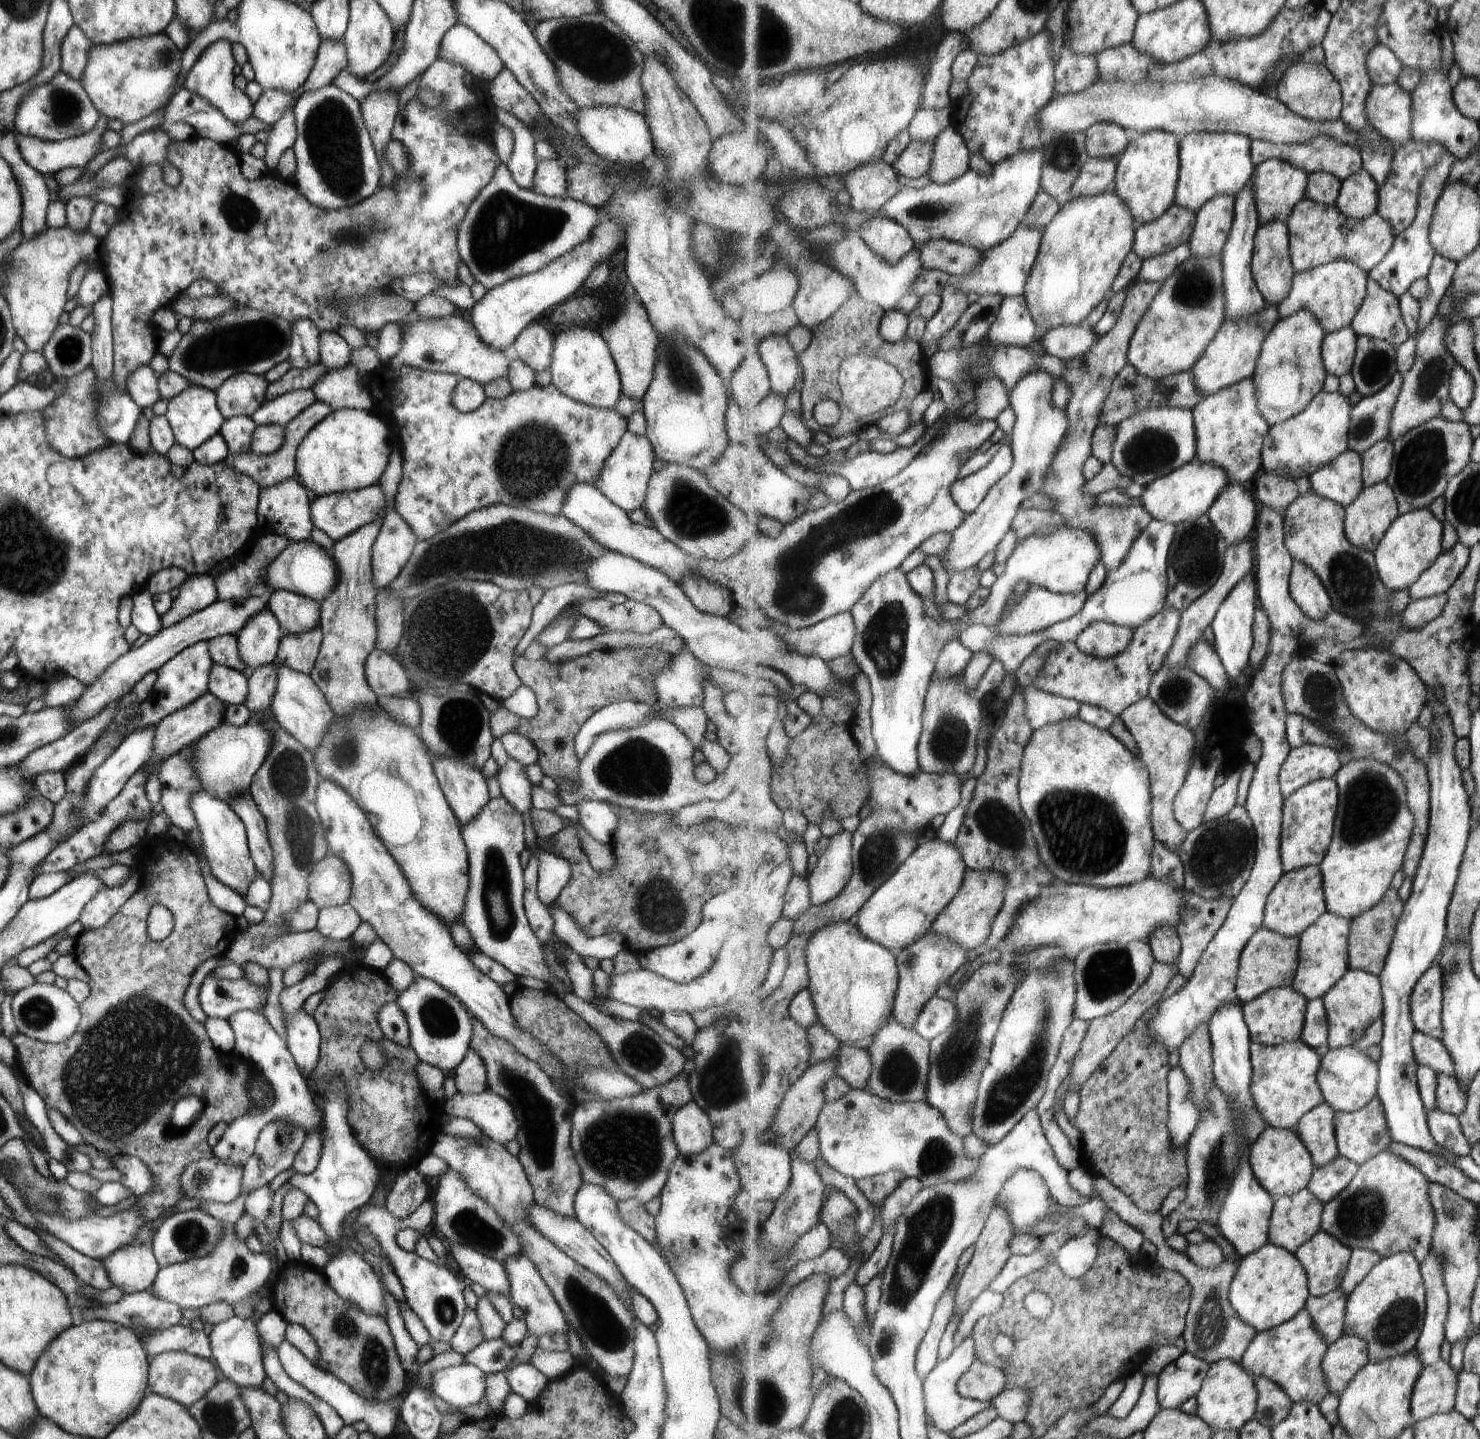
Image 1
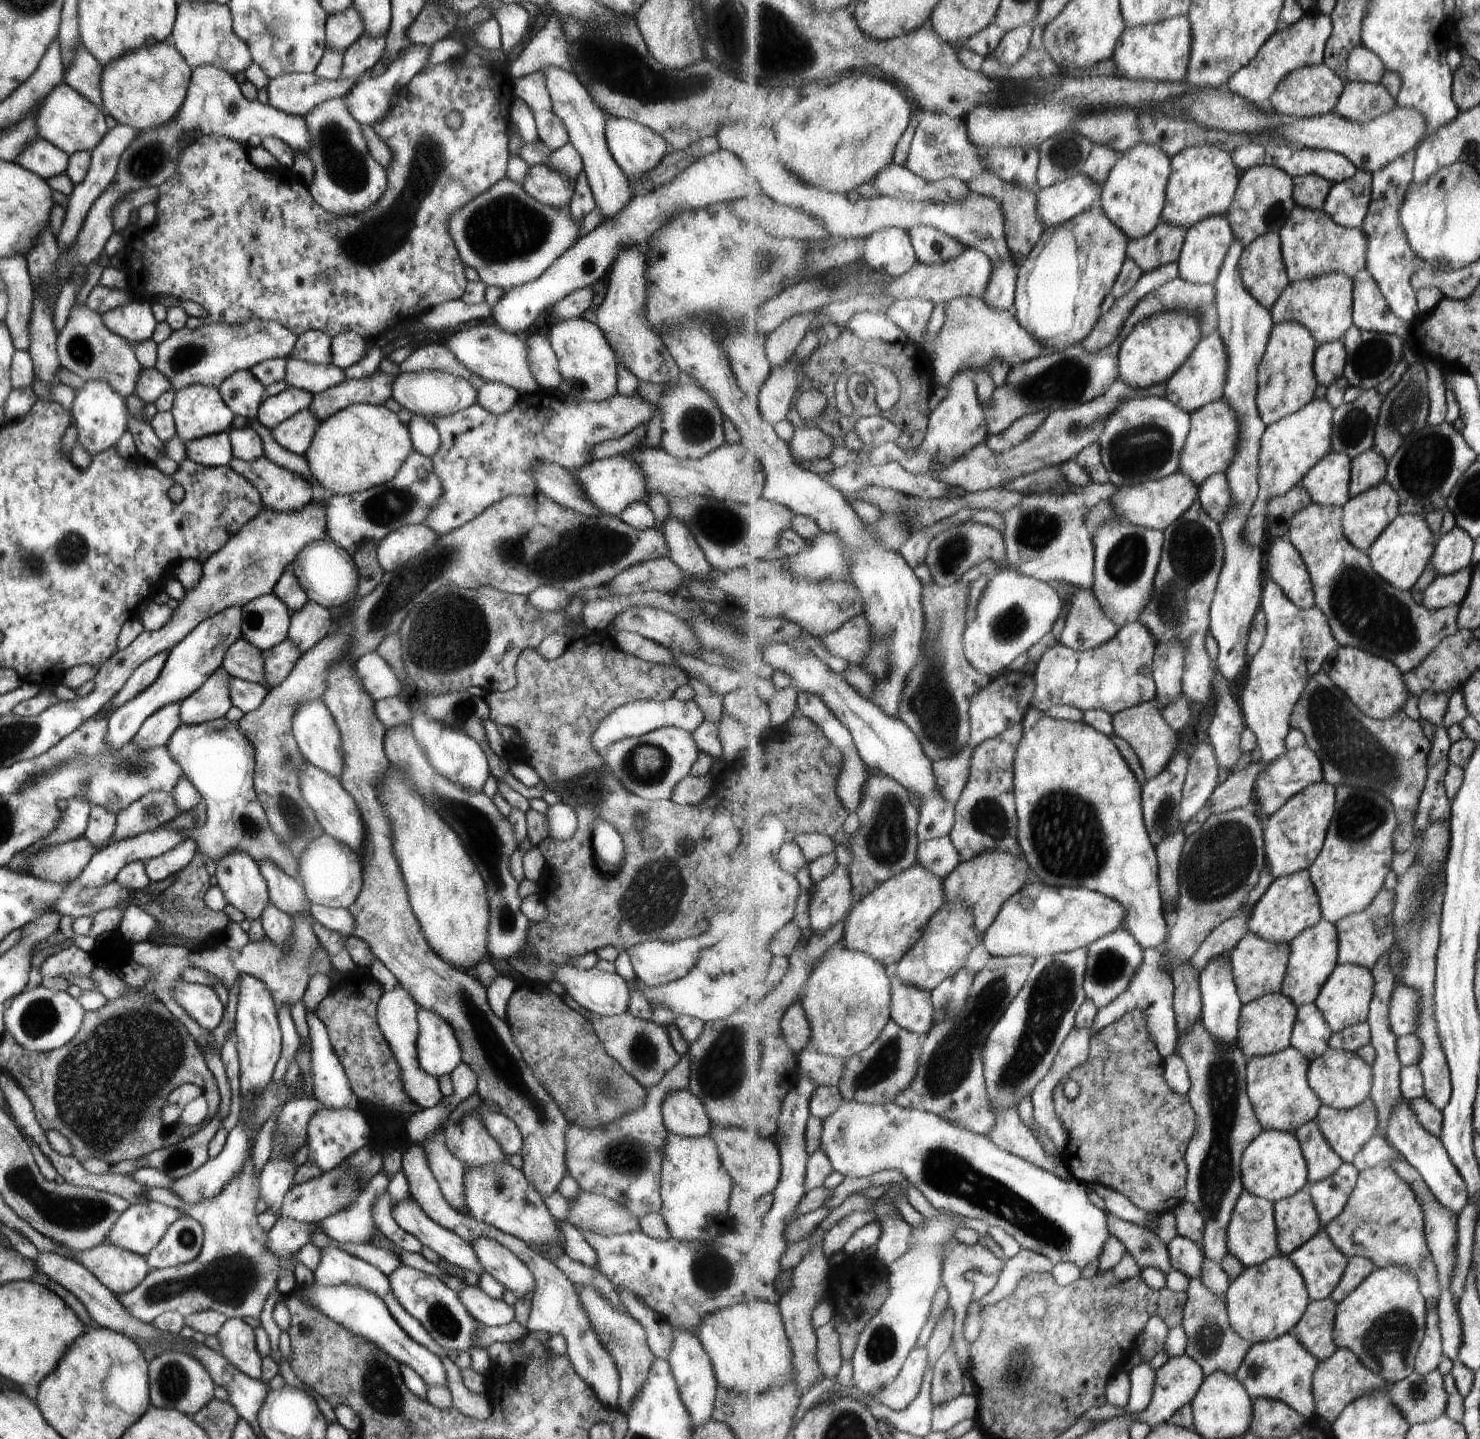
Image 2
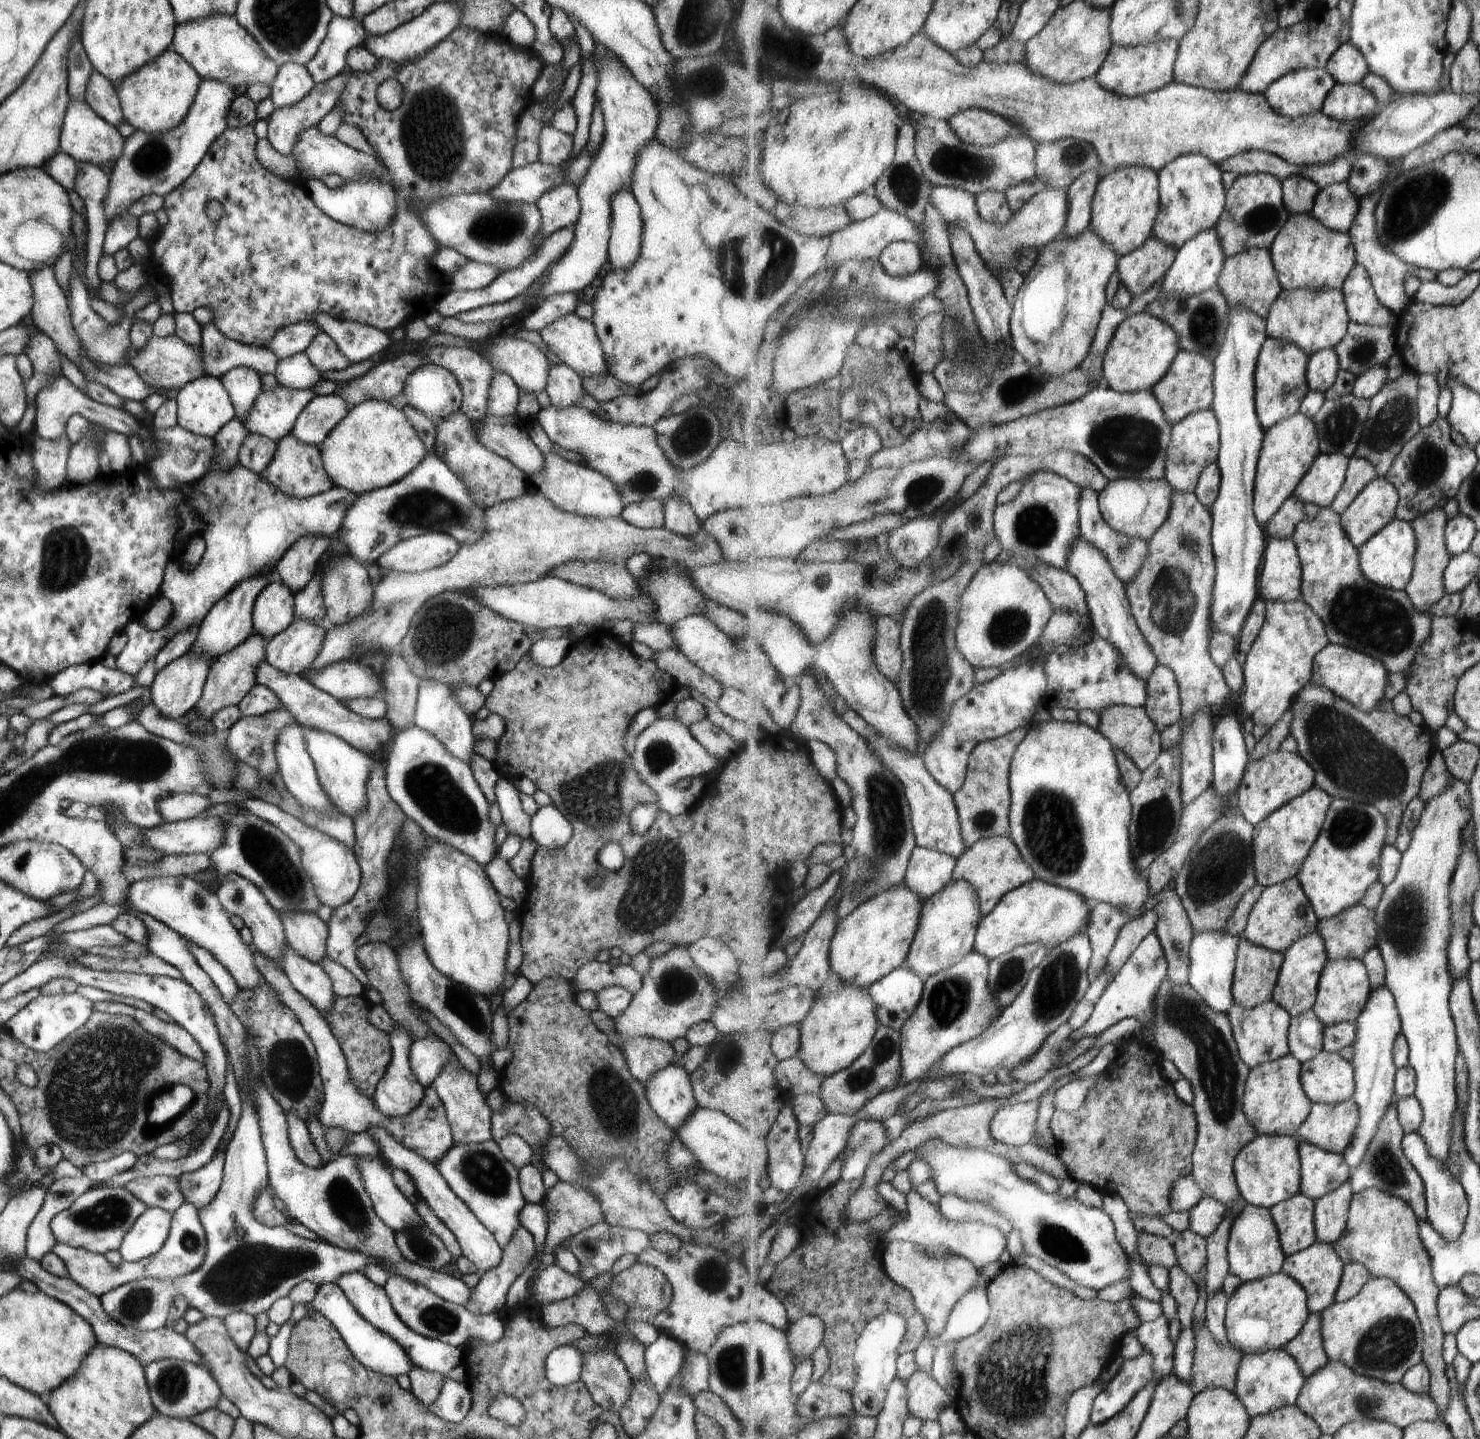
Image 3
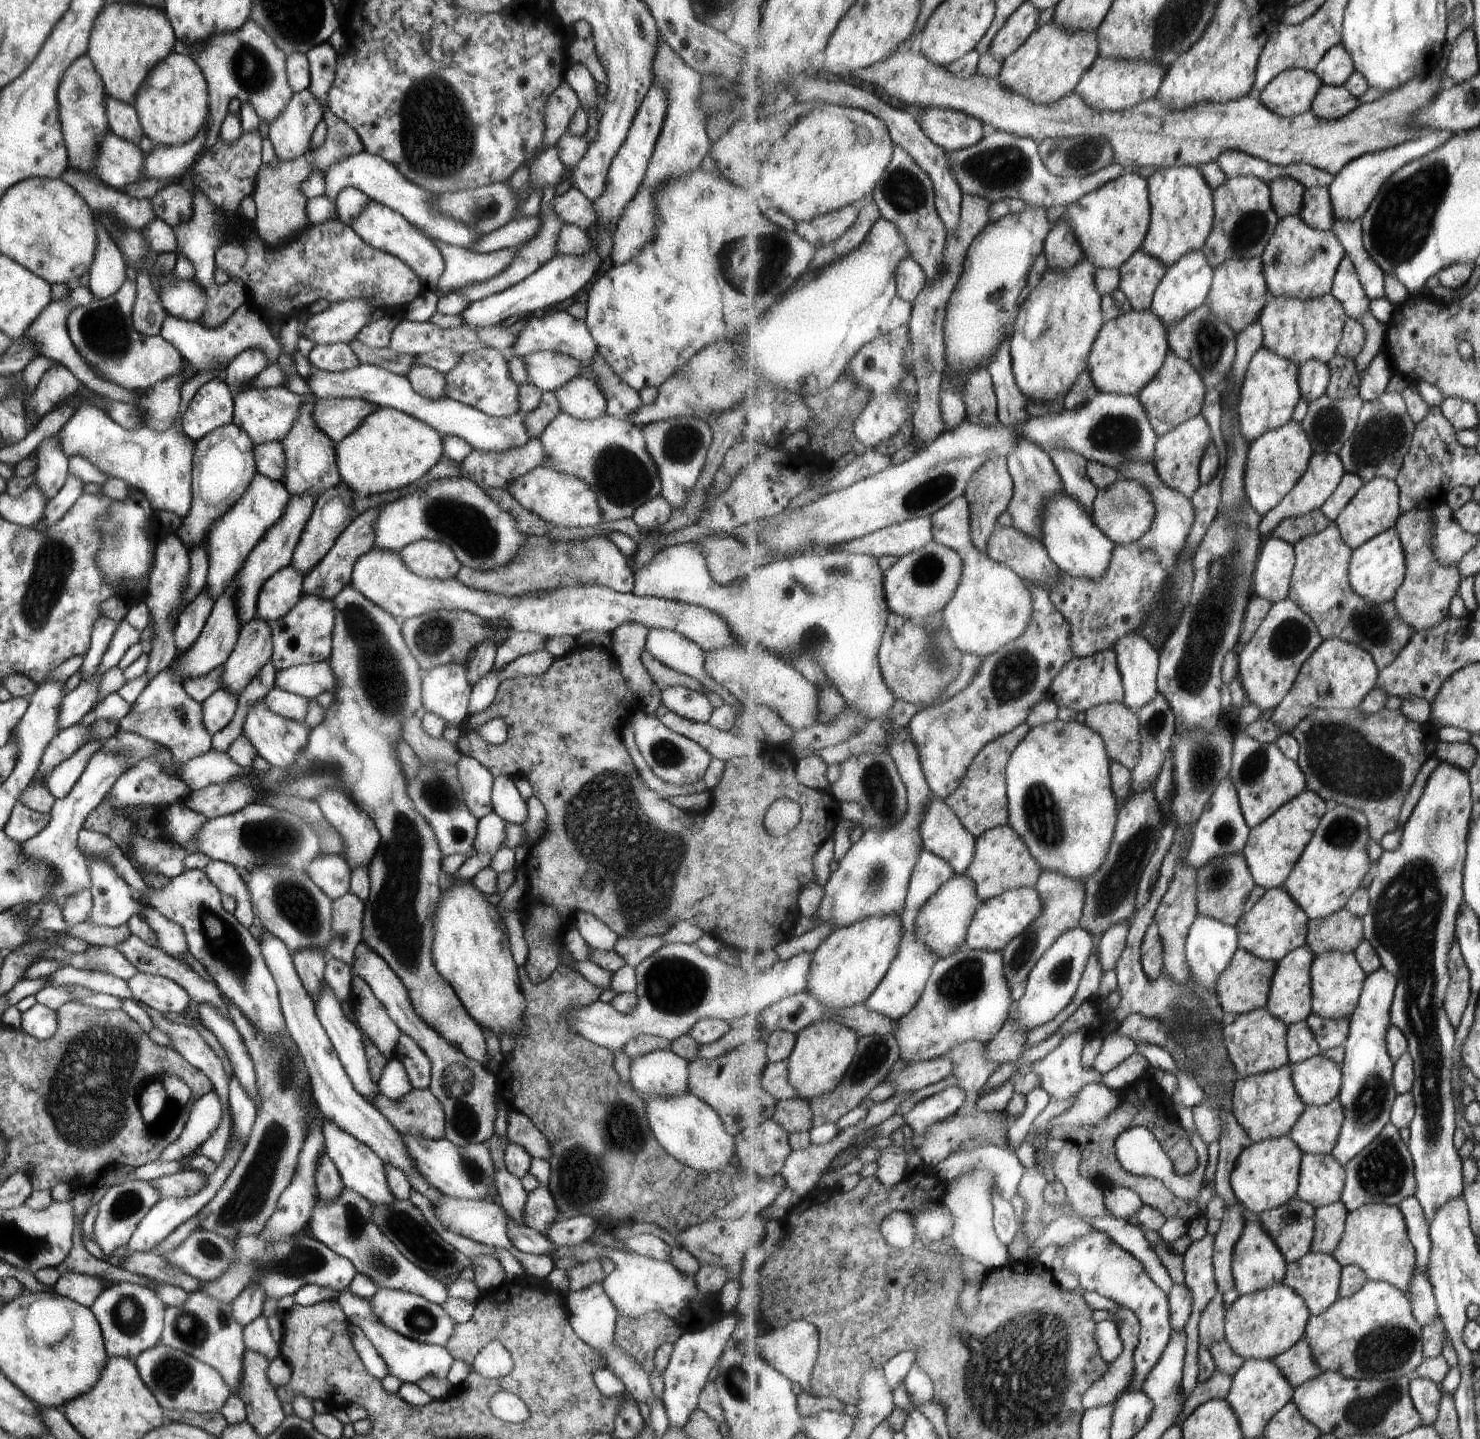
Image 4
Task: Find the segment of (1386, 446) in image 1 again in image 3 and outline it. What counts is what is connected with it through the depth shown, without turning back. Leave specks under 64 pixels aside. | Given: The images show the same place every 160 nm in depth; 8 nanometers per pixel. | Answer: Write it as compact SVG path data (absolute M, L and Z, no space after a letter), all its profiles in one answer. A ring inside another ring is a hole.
M1359 457L1351 458L1344 486L1336 496L1336 500L1331 508L1337 514L1342 515L1353 504L1353 501L1356 500L1359 493L1372 480L1379 477L1378 474L1379 472L1376 467L1367 459Z

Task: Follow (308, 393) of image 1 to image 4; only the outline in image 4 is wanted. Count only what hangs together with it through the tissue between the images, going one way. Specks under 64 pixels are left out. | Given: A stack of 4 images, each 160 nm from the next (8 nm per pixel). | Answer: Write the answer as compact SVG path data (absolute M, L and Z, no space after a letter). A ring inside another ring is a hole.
M281 385L264 389L245 387L232 393L232 423L244 430L255 445L271 441L281 442L295 420L300 404L300 396Z

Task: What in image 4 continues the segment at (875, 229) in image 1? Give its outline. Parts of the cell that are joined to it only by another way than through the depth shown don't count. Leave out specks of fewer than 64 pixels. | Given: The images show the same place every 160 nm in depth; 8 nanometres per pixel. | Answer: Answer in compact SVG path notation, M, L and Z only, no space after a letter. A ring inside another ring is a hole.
M911 254L900 262L896 281L898 282L898 293L903 300L910 303L915 301L928 283L927 280L924 268Z

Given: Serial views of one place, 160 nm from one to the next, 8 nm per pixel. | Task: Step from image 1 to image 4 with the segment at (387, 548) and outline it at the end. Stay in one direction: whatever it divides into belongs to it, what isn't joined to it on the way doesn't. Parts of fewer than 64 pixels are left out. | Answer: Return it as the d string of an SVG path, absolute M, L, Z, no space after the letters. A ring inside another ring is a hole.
M429 539L406 544L398 556L413 574L426 579L453 579L461 567L449 546Z

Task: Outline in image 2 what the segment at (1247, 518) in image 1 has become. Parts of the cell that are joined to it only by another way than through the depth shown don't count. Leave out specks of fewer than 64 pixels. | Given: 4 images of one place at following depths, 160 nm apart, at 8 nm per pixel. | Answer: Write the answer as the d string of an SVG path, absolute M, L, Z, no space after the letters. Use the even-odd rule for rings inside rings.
M1225 473L1207 478L1200 488L1198 500L1210 515L1220 524L1232 507L1232 492Z

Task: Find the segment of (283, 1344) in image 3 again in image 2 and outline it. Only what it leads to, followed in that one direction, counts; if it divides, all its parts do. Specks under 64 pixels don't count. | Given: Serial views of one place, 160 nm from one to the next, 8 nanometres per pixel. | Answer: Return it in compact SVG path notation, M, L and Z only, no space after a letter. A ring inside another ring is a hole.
M348 1284L327 1285L326 1287L311 1286L307 1291L307 1300L333 1322L344 1326L351 1334L364 1338L380 1348L381 1351L398 1364L412 1368L426 1385L444 1385L445 1373L441 1361L430 1350L409 1338L395 1322L385 1303L377 1294L366 1291L363 1287Z

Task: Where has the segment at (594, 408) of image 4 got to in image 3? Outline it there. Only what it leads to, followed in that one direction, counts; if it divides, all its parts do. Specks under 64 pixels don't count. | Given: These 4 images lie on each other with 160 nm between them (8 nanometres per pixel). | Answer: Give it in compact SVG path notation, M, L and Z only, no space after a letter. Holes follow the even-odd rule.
M565 363L551 365L548 370L547 382L544 388L547 396L550 398L550 404L559 408L577 407L579 399L586 394L581 385L580 376Z

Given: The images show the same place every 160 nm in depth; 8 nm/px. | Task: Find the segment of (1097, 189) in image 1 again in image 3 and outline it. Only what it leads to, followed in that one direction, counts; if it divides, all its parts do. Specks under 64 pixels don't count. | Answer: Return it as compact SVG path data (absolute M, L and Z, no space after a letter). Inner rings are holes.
M934 186L930 195L933 204L949 223L958 224L972 236L977 252L998 279L1002 271L1018 268L1020 256L1025 250L1042 249L1061 235L1071 210L1068 190L1047 187L1045 190L1039 189L1031 201L1014 212L1008 223L997 225L983 220L977 210L974 210L974 194L965 189Z

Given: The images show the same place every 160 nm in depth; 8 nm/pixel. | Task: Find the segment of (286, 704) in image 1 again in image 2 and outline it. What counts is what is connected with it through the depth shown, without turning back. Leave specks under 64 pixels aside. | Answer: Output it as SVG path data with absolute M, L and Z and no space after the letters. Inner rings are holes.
M321 698L301 703L301 706L298 706L294 711L291 722L293 738L307 764L313 765L338 780L344 763L342 761L340 734L333 717Z

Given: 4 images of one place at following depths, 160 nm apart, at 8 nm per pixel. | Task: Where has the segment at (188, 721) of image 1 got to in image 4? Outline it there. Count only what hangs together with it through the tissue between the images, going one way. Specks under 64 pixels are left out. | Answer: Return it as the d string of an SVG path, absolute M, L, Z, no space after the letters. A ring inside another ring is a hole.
M255 616L239 629L232 653L222 664L221 688L239 694L261 666L270 660L272 628L269 622Z

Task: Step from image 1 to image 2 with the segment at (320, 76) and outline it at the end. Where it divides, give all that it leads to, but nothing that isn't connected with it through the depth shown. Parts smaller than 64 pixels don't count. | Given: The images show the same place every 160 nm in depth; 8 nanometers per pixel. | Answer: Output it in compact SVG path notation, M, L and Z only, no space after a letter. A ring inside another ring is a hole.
M349 5L341 12L327 15L324 24L324 42L326 46L343 54L344 48L362 33L362 18Z

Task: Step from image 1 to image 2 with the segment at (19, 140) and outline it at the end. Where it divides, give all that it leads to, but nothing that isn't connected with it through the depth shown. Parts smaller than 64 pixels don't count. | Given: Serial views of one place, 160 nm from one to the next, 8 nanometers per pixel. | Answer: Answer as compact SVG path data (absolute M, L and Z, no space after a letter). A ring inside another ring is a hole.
M37 138L18 154L14 162L47 180L66 170L68 154L50 142Z

